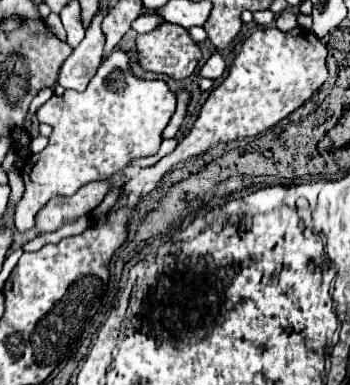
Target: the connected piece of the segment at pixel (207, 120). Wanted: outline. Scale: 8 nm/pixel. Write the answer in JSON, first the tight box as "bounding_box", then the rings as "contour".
{"bounding_box":[119,26,329,200],"contour":[[[297,26],[291,32],[281,32],[279,28],[261,28],[253,32],[243,42],[241,52],[235,56],[229,68],[229,76],[217,88],[213,88],[201,108],[197,122],[193,124],[191,132],[179,142],[175,152],[161,158],[151,168],[141,168],[139,174],[135,174],[127,184],[121,186],[119,198],[133,194],[133,200],[137,200],[145,184],[157,184],[159,180],[163,180],[165,172],[169,172],[173,164],[205,152],[213,142],[257,136],[287,118],[305,100],[309,100],[327,80],[329,74],[325,60],[325,44],[307,28]]]}

